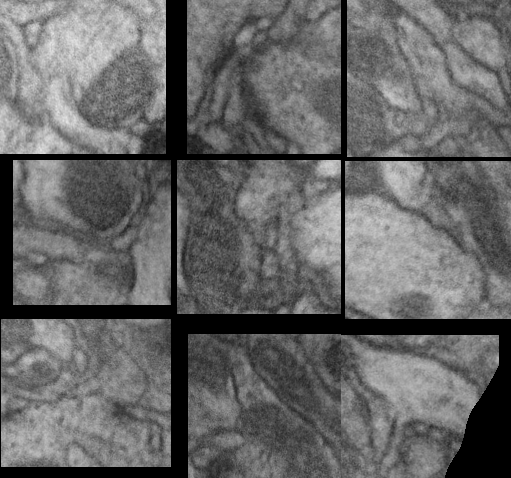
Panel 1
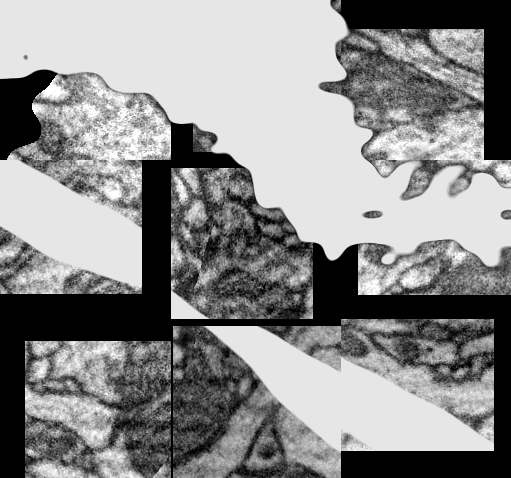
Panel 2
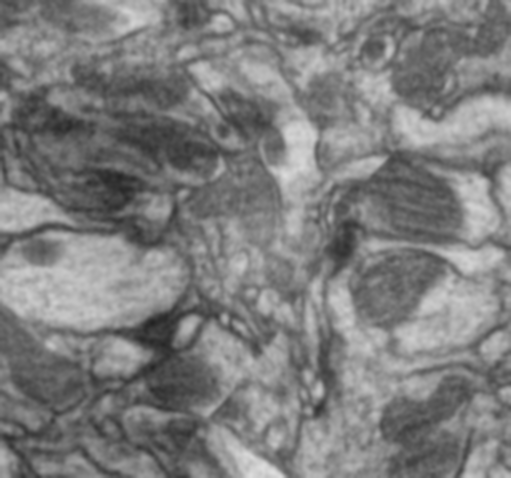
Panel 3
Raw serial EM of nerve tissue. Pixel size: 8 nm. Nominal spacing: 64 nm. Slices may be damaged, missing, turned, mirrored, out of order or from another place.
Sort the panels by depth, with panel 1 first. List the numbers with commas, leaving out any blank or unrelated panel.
1, 3, 2

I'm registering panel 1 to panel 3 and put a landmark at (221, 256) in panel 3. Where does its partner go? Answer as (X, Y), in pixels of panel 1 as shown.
(266, 223)

